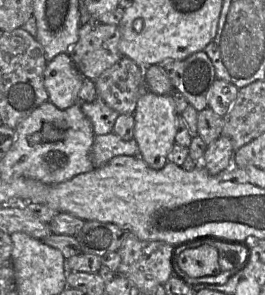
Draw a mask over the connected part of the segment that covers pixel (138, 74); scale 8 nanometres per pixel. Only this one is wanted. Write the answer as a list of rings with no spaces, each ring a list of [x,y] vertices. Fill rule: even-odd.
[[[122,57],[93,82],[98,97],[119,114],[133,115],[138,99],[148,90],[144,68],[127,57]]]

